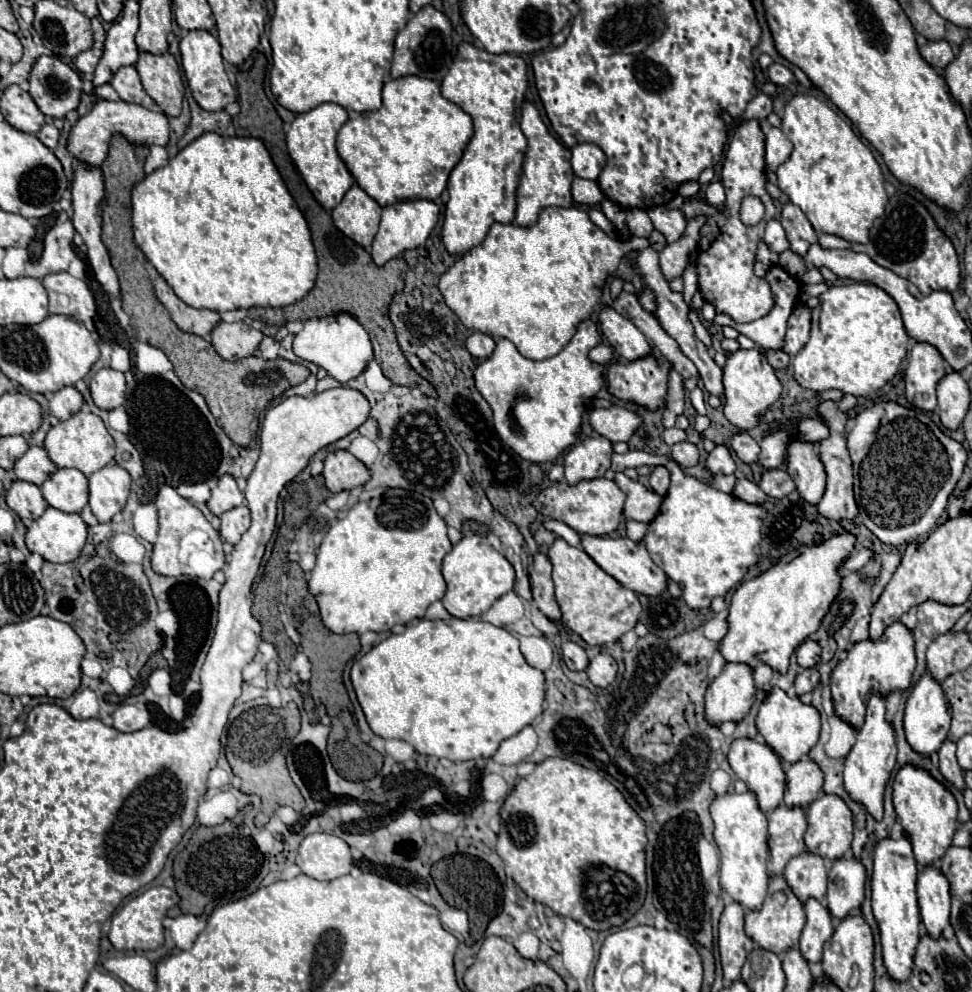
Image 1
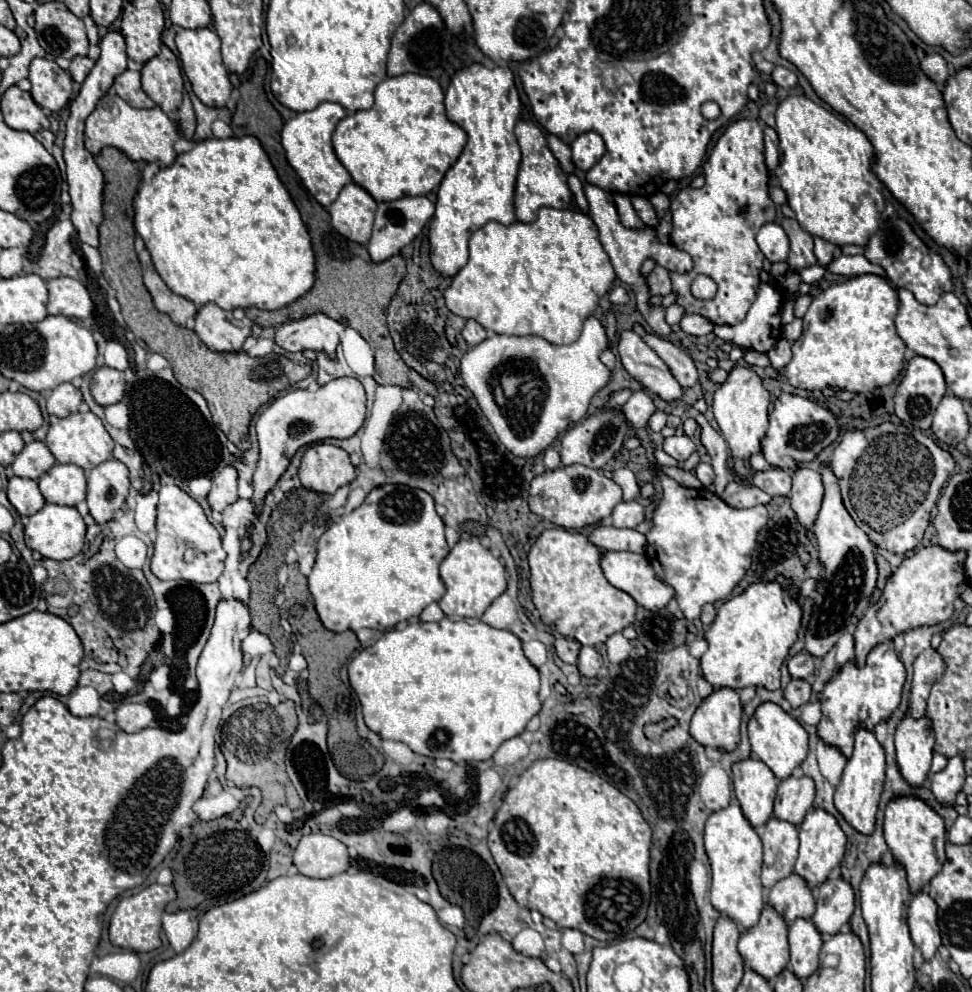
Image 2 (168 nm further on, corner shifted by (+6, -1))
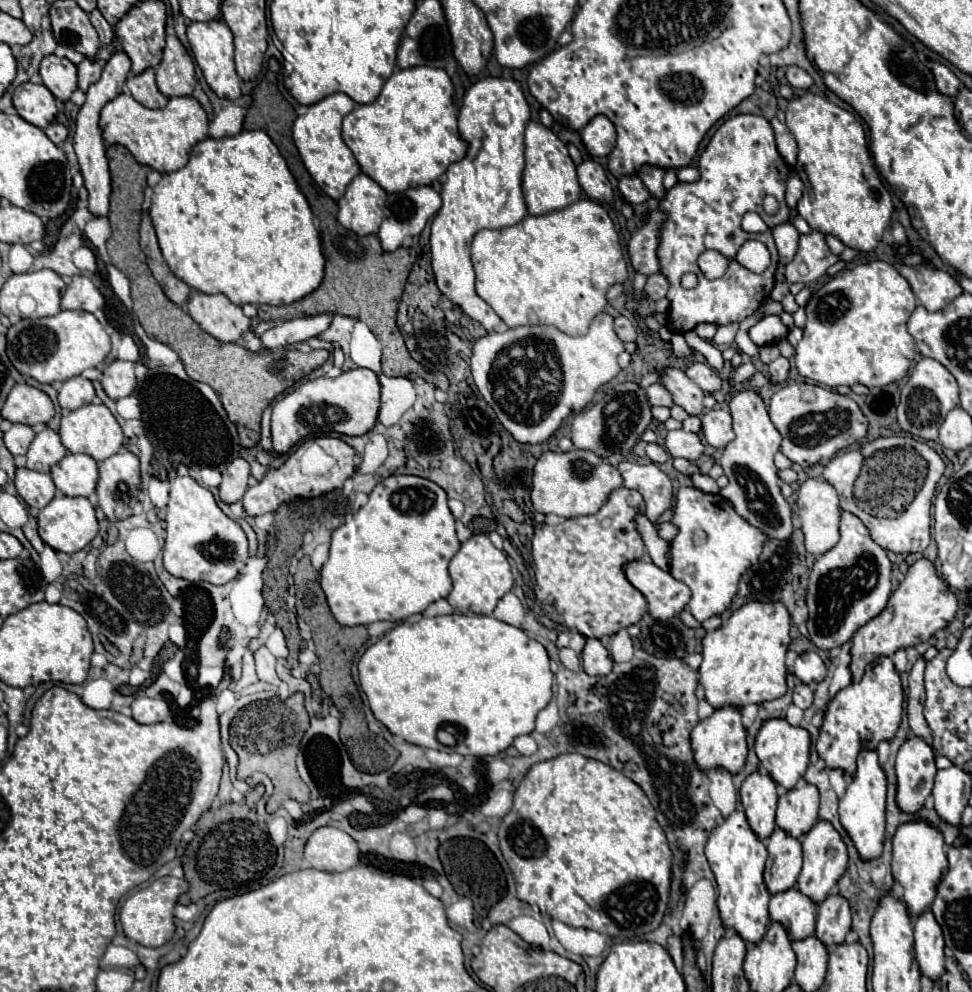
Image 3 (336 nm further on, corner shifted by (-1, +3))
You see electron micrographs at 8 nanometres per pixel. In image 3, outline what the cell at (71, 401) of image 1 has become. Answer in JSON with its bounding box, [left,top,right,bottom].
[58,376,96,410]

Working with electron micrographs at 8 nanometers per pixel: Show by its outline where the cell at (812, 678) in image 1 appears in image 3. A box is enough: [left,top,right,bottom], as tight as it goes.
[794,682,812,710]

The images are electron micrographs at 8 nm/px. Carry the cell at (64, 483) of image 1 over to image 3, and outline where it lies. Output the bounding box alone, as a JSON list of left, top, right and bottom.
[52,454,98,496]

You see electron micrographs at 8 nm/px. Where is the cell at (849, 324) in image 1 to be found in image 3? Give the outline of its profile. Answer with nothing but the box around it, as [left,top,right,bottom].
[796,260,916,388]

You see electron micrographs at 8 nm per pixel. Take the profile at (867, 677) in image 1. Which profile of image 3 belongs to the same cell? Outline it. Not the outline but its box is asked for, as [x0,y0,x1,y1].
[816,656,904,776]

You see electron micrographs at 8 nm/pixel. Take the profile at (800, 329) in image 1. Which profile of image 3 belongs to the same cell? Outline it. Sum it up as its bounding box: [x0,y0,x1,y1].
[768,356,788,384]

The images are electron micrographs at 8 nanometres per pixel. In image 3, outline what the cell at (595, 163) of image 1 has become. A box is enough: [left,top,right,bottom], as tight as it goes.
[580,114,616,158]

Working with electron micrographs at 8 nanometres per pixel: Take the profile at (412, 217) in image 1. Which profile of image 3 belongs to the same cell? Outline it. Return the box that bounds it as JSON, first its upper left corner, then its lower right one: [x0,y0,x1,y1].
[378,186,442,252]

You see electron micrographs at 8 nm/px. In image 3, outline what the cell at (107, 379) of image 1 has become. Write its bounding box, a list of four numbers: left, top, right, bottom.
[102,360,136,400]

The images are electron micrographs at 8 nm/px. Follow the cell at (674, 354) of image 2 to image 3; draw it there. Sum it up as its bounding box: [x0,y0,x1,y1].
[686,364,722,394]

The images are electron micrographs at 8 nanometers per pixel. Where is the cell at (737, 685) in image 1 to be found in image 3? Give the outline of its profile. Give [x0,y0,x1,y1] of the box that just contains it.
[690,708,746,774]

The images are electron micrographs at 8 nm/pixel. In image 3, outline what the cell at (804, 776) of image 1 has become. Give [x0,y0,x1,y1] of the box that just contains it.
[776,784,818,838]

